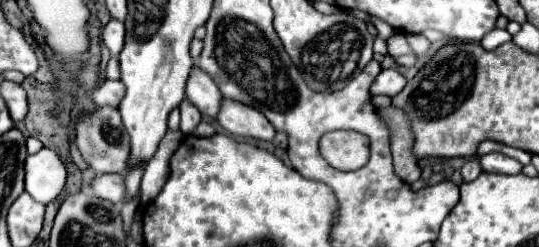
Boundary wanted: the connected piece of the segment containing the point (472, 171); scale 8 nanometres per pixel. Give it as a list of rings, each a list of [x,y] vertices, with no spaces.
[[[471,158],[471,160],[467,160],[467,162],[465,162],[465,166],[461,168],[463,182],[471,182],[471,180],[475,180],[479,174],[481,174],[481,166],[479,166],[477,158]]]

